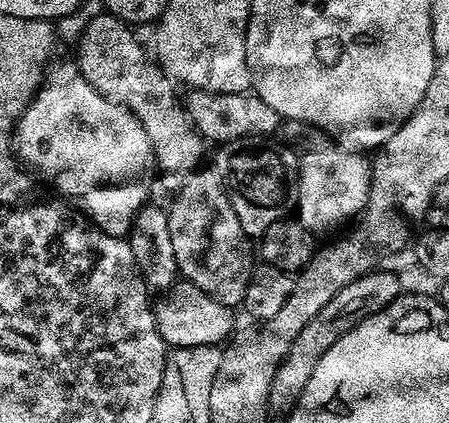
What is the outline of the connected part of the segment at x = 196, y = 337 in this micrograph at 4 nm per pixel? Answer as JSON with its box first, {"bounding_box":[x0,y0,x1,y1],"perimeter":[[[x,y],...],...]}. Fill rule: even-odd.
{"bounding_box":[153,280,236,348],"perimeter":[[[178,280],[162,298],[153,303],[154,319],[160,336],[170,348],[192,348],[193,346],[221,347],[233,335],[236,329],[235,311],[229,306],[220,304],[208,296],[208,292],[200,292],[196,284]]]}

